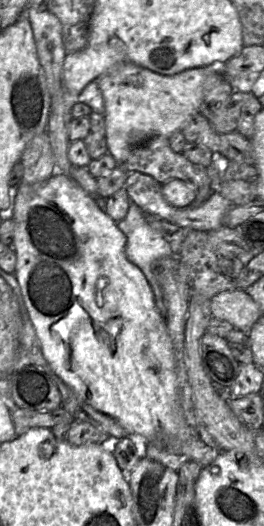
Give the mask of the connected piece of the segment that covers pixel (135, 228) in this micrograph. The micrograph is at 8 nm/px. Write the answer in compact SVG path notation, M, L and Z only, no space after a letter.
M131 202L124 219L117 223L127 238L125 253L130 262L146 274L154 292L157 307L165 314L163 294L153 271L153 263L174 255L168 241L150 227L146 213Z

